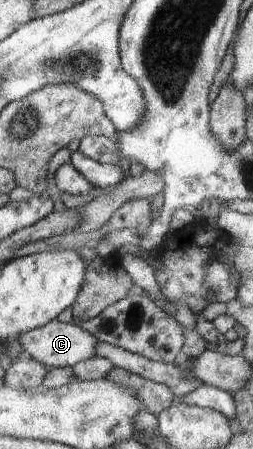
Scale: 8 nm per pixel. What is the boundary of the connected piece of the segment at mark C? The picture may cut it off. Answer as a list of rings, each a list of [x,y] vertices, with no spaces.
[[[54,320],[37,331],[22,334],[21,340],[26,346],[27,355],[46,364],[50,369],[73,368],[79,363],[98,357],[101,343],[96,335],[84,329],[76,321],[66,323],[59,320]]]

